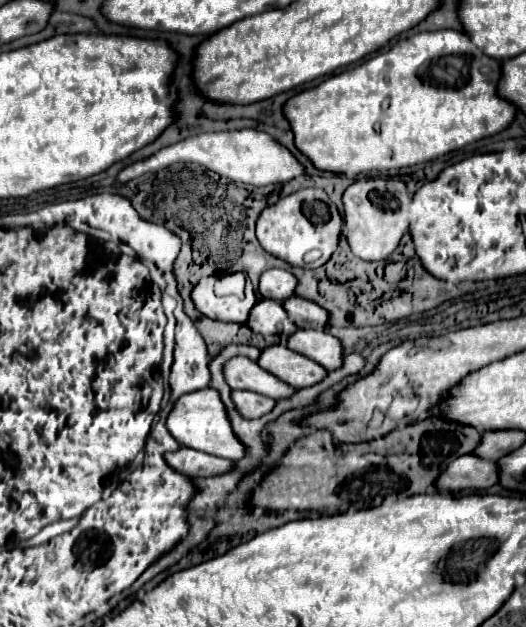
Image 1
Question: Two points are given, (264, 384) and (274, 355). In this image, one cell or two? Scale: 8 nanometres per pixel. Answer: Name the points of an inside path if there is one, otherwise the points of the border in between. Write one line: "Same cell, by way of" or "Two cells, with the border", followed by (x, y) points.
Two cells, with the border (256, 359), (256, 363), (264, 371), (267, 371), (267, 374), (275, 375), (279, 382), (284, 382), (287, 386), (297, 390)

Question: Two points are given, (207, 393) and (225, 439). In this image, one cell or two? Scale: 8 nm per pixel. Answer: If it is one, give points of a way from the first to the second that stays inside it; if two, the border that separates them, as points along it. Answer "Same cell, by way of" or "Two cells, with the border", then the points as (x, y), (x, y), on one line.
Same cell, by way of (217, 417)

